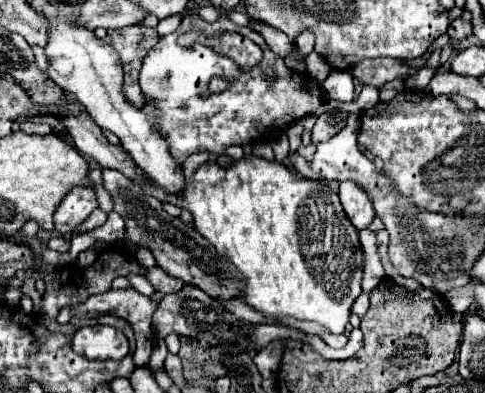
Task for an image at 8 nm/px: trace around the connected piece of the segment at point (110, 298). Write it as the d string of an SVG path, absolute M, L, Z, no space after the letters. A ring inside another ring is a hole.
M121 288L121 290L107 290L103 294L95 294L91 298L87 298L83 304L75 306L75 308L63 308L59 312L59 322L61 324L67 324L71 316L99 316L99 314L115 314L119 318L125 318L127 322L131 322L133 326L133 332L135 332L135 338L137 338L137 352L133 356L135 360L135 366L147 366L149 362L149 356L151 356L151 350L153 350L153 344L155 344L155 338L153 338L153 328L151 328L151 316L153 312L157 310L157 302L149 296L143 296L139 294L135 288ZM65 314L65 316L61 316Z

